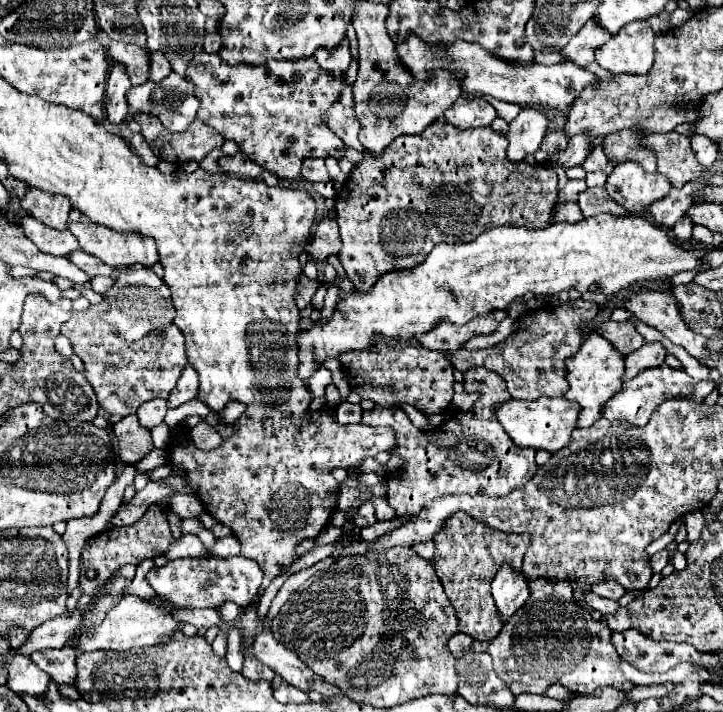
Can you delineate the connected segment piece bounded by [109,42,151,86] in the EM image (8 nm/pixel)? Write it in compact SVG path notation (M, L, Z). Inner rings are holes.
M111 42L109 52L111 52L113 60L127 64L127 74L129 74L133 86L145 84L149 80L149 68L151 68L149 56L151 54L145 48L129 46L129 44L121 44L121 42Z

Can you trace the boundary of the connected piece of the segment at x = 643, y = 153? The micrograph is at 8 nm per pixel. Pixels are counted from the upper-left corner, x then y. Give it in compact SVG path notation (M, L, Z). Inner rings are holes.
M617 132L615 136L605 136L601 142L607 160L613 164L621 164L627 160L643 164L645 172L655 172L655 156L647 152L647 148L639 148L639 136L631 136L631 132Z

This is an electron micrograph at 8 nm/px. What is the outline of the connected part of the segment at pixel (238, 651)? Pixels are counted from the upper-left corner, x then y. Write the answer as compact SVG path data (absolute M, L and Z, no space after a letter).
M229 628L227 630L227 654L225 654L227 664L237 672L243 666L243 636L239 628Z

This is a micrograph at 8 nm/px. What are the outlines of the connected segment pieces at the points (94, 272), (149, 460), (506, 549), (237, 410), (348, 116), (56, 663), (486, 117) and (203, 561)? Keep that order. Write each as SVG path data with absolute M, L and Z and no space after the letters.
M79 250L79 252L73 252L71 254L71 260L73 264L77 264L83 272L87 272L89 276L113 276L117 270L113 270L111 266L99 262L97 258L93 258L91 254Z
M154 448L148 456L144 459L136 462L134 464L135 468L139 473L144 473L147 470L151 470L153 468L169 464L169 456L164 449Z
M457 512L433 536L433 542L437 546L435 570L445 588L445 594L457 610L461 632L475 640L493 640L501 632L503 624L495 612L495 602L491 600L491 578L503 564L509 564L513 570L521 570L523 556L531 546L531 536L527 532L520 535L495 532L465 512Z
M231 402L231 404L227 404L227 408L221 412L221 418L223 418L225 424L231 424L231 422L235 422L235 420L243 414L243 410L245 410L243 404L239 404L239 402Z
M335 102L335 104L331 104L329 110L325 112L323 122L325 122L347 146L351 146L351 148L355 148L355 150L359 150L359 152L363 150L363 146L359 144L359 138L357 138L357 134L359 134L359 122L357 122L355 116L353 116L353 108L345 108L345 106L341 106L339 102Z
M61 648L61 650L41 650L31 656L43 672L47 672L57 684L75 684L77 680L77 666L75 666L77 652L73 648Z
M459 98L455 100L455 106L445 112L445 118L455 128L465 130L465 128L489 126L497 118L497 112L485 98L477 98L477 100Z
M213 556L179 558L169 560L163 568L151 568L147 574L147 582L163 600L179 610L217 608L229 598L233 598L233 602L239 606L247 606L251 604L251 598L255 598L255 592L263 582L263 572L253 560L247 560L243 556L231 556L227 560L219 560Z

